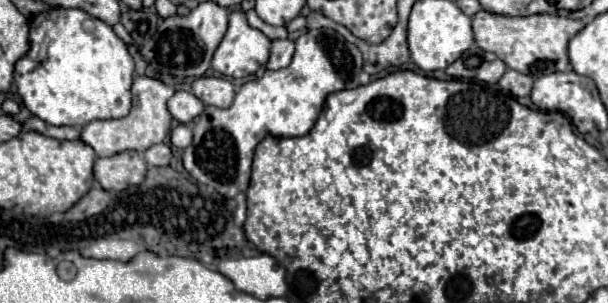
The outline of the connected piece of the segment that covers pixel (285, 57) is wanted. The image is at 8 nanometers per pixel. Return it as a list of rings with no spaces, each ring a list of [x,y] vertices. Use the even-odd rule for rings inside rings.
[[[284,38],[284,40],[272,40],[272,46],[270,46],[270,58],[268,62],[259,68],[255,73],[257,78],[262,77],[262,74],[266,70],[280,70],[280,68],[286,68],[290,64],[290,58],[294,56],[294,42],[290,38]]]

